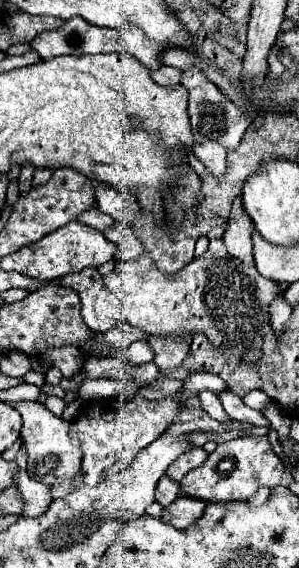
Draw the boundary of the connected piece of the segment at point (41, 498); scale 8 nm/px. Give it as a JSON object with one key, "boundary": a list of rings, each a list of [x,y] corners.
{"boundary":[[[18,471],[16,487],[22,493],[22,501],[24,501],[22,515],[26,515],[26,517],[42,515],[48,509],[48,505],[52,503],[50,495],[48,495],[48,487],[30,479],[26,471]]]}

